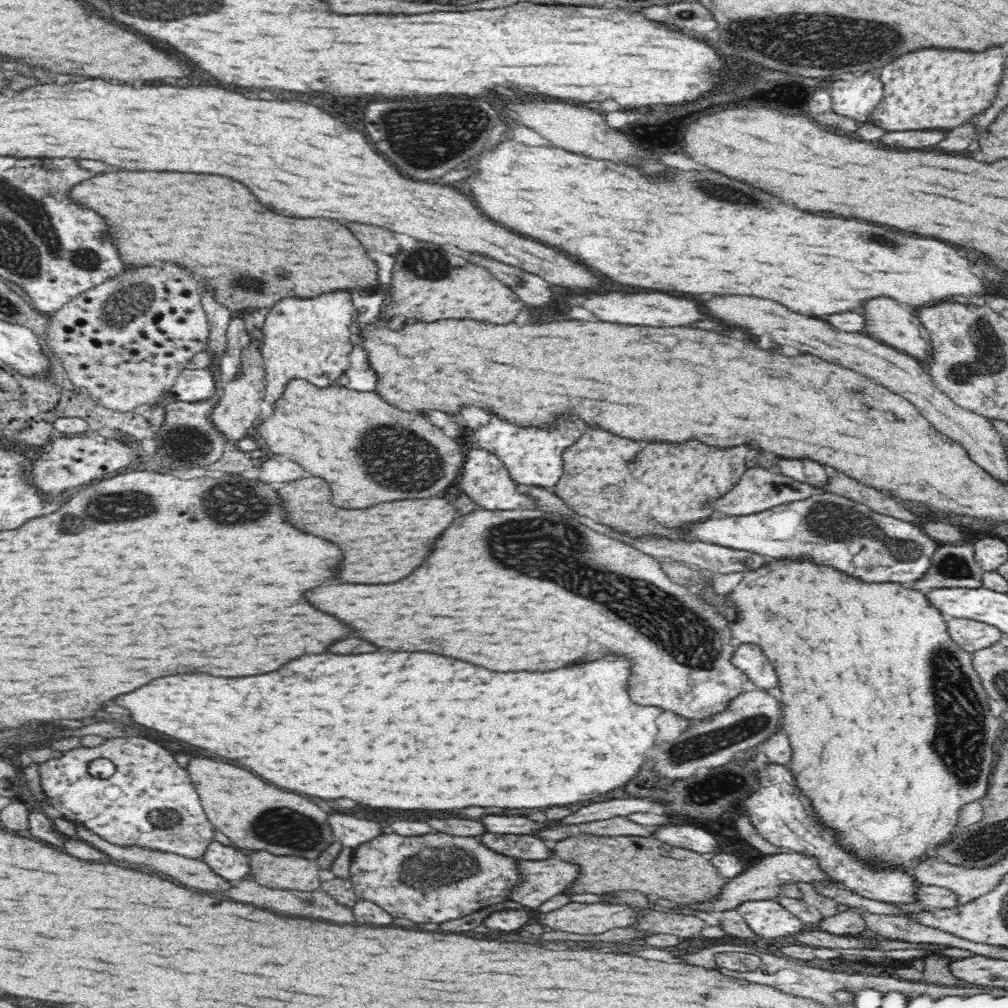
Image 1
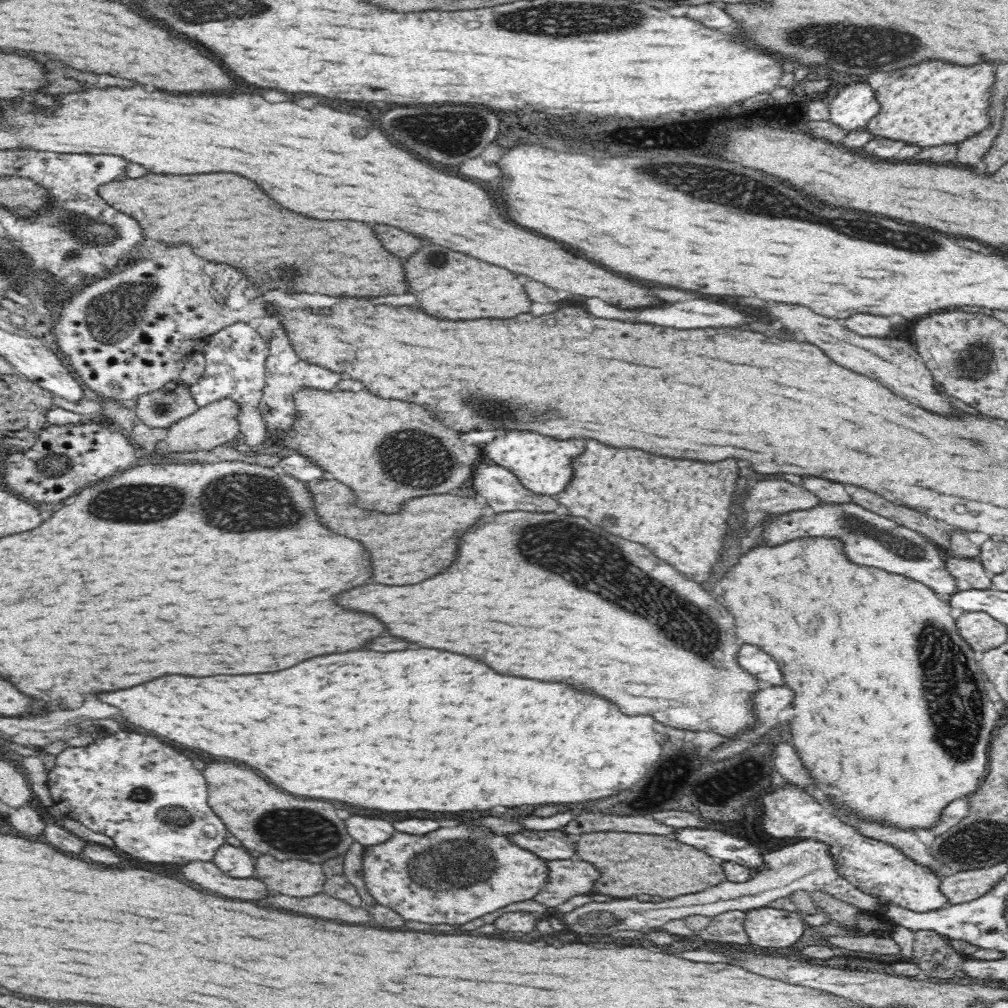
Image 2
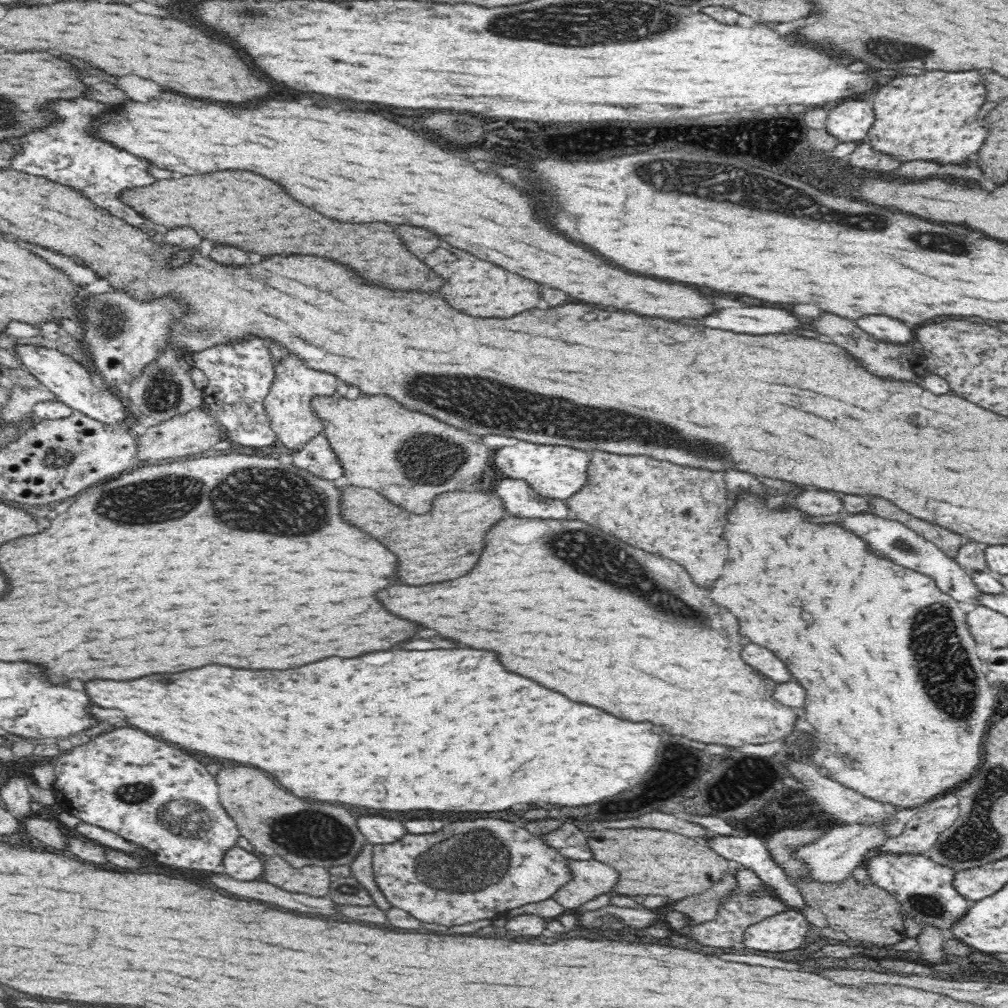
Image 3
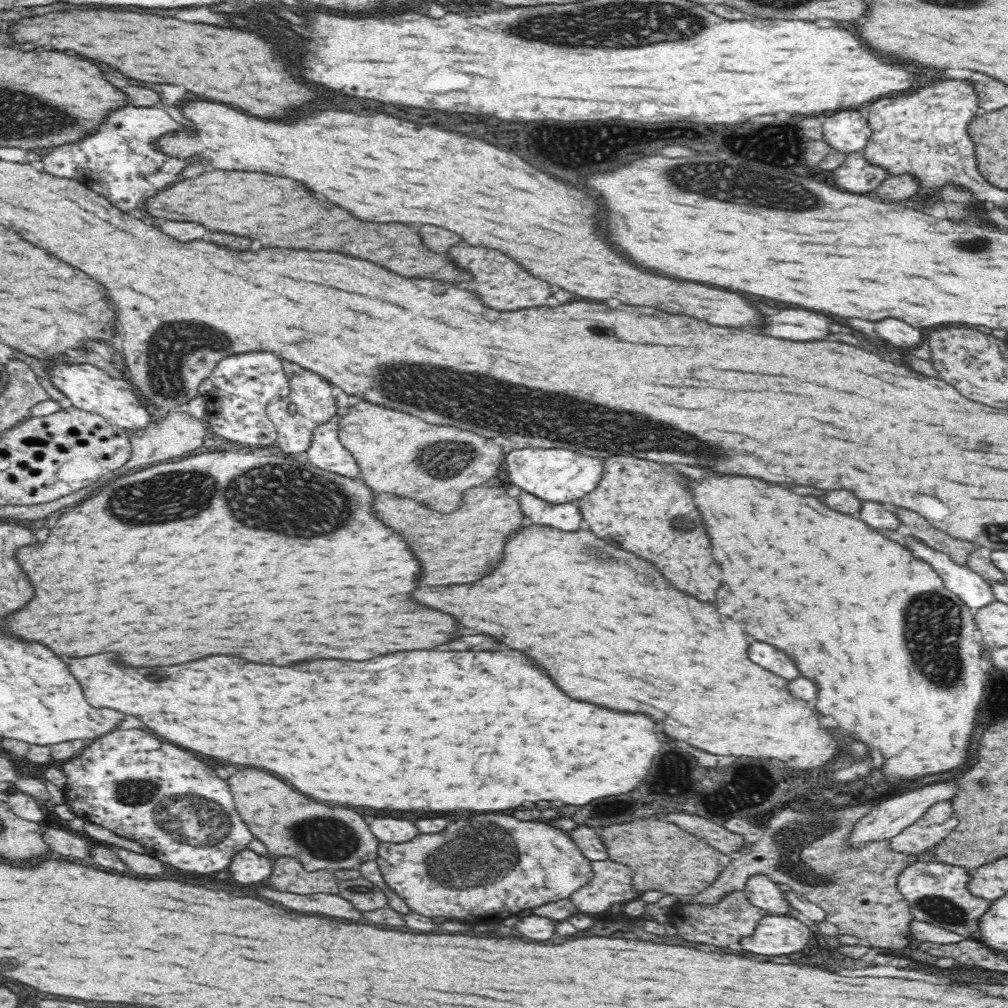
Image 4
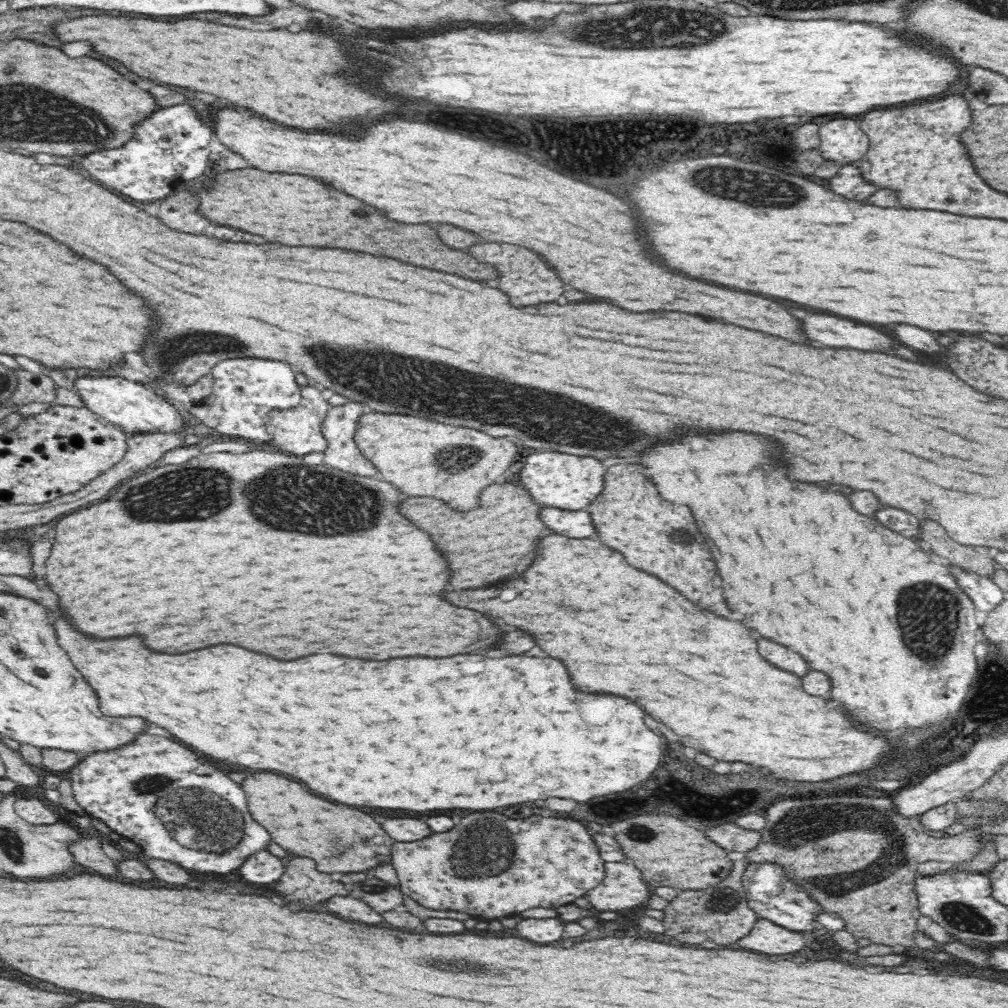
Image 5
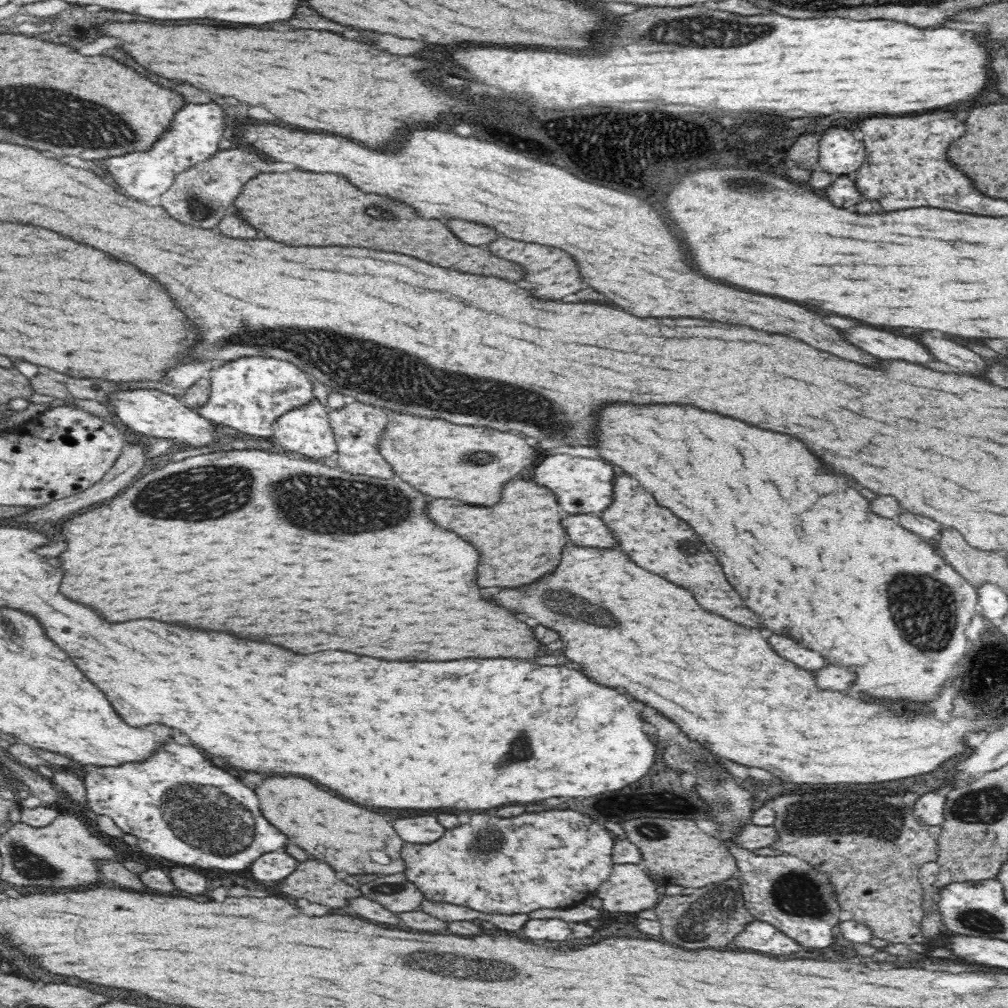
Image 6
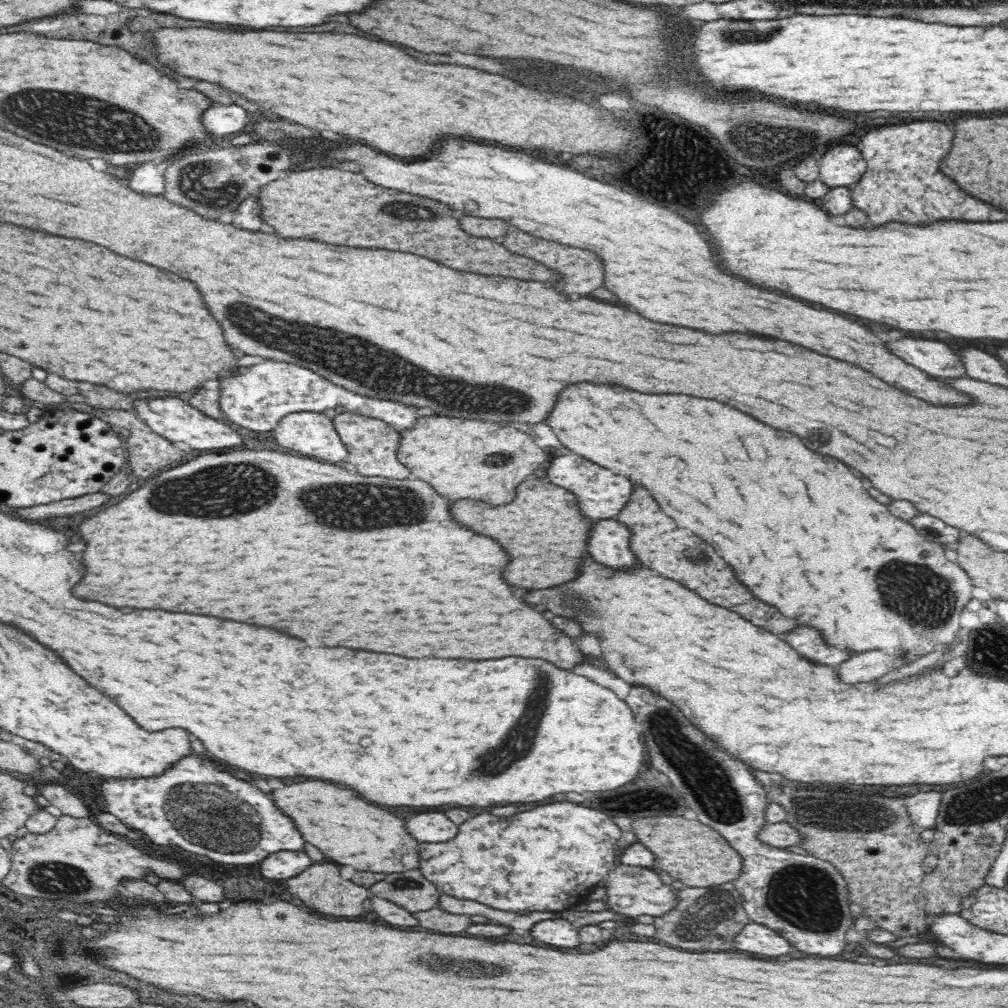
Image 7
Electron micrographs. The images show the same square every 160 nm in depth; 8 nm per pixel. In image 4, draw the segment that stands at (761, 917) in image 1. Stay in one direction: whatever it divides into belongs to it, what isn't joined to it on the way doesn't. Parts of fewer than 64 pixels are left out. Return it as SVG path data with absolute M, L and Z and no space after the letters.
M771 914L758 922L755 932L742 938L740 944L748 952L782 956L803 950L808 944L810 930L790 915Z

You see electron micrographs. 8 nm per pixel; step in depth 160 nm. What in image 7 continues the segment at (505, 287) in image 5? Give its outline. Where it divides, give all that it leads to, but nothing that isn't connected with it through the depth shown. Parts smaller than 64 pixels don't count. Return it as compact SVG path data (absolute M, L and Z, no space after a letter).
M512 232L512 234L504 236L502 246L506 246L514 254L534 258L534 260L542 262L544 266L550 266L550 270L556 270L560 276L560 280L556 282L558 284L556 288L560 288L566 294L588 294L588 292L602 286L602 278L604 278L602 276L602 264L600 264L600 258L596 254L590 254L590 250L580 250L580 248L556 244L556 242L538 240L530 234L524 234L524 232Z

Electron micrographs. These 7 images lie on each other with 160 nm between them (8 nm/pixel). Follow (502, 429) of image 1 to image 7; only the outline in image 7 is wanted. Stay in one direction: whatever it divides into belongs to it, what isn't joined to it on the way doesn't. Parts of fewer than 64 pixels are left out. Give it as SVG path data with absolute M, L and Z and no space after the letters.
M556 454L556 456L560 456L560 458L556 458L552 468L548 470L550 482L560 484L562 488L566 488L572 494L576 494L578 508L582 510L584 516L588 516L592 520L616 519L616 514L624 508L624 504L630 498L632 482L628 478L618 476L612 470L606 470L606 468L602 468L602 466L598 466L598 464L594 464L594 462L586 460L586 458L580 458L576 454L570 454L570 456Z

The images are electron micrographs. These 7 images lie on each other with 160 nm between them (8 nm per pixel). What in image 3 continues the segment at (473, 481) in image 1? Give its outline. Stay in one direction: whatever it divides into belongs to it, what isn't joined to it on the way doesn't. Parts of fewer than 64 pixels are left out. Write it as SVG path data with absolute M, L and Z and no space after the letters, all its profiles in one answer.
M509 477L499 479L493 485L496 497L504 503L508 515L520 518L564 518L571 517L566 503L558 499L540 496L530 485Z

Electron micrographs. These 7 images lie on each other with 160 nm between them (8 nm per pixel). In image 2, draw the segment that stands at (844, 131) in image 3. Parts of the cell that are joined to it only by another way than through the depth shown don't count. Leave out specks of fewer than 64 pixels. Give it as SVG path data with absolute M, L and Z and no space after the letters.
M867 81L852 82L830 100L829 120L844 130L862 129L878 114L880 107L875 91Z

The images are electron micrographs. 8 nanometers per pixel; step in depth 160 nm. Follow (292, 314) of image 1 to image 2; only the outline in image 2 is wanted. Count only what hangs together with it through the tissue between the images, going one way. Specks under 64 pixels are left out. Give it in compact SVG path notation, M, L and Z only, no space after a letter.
M280 320L279 325L272 329L268 343L269 354L265 362L267 377L258 409L260 409L268 429L277 429L283 433L293 428L295 420L293 394L297 390L303 387L310 387L318 390L332 391L337 389L338 382L345 375L340 372L332 372L319 364L312 364L302 360L293 349L293 344Z

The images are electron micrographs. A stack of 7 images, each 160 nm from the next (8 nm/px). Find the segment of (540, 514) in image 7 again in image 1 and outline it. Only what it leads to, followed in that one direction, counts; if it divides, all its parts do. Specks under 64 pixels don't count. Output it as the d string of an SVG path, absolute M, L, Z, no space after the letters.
M304 476L288 482L280 488L280 496L290 524L342 548L344 560L336 580L348 584L386 584L408 576L426 560L434 540L456 518L454 505L446 502L442 495L424 500L396 500L366 510L342 510L328 504L330 486L315 476Z

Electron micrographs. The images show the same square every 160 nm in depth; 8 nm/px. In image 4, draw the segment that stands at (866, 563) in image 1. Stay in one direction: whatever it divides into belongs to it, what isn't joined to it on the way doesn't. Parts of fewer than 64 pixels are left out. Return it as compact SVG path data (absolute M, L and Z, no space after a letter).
M915 537L915 541L906 548L914 558L932 566L945 587L956 597L960 597L969 609L975 611L996 601L988 582L982 575L970 570L966 564L961 565L948 555L932 549L919 537Z

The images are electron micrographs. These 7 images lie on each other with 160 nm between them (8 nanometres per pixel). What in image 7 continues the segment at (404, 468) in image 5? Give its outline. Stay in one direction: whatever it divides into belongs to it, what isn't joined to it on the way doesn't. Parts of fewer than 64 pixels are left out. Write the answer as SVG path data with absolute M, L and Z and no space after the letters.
M440 415L422 416L417 419L413 428L399 432L398 442L396 450L398 461L412 472L414 479L428 482L430 486L434 486L438 494L442 494L448 500L472 498L496 506L508 504L516 496L516 486L524 482L530 474L534 474L534 470L538 470L542 462L546 462L546 454L542 452L542 448L534 444L534 440L528 434L512 426L496 426L496 423L480 420L448 418Z

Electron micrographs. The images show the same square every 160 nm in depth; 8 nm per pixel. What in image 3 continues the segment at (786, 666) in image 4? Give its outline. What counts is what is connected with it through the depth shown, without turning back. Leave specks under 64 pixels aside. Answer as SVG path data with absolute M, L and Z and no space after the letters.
M756 644L744 646L742 658L744 658L746 664L750 664L752 668L756 668L764 676L772 678L774 682L788 682L788 680L792 680L790 672L784 666L784 662L780 658L776 658L770 650L762 648L762 646L756 646Z

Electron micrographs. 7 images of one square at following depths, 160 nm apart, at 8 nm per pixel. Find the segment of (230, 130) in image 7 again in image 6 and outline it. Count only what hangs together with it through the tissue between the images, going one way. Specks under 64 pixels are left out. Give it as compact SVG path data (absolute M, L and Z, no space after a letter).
M188 104L186 108L174 114L170 128L166 128L148 150L102 158L98 164L110 172L114 182L120 188L124 188L126 194L134 196L140 202L148 202L152 198L162 196L179 172L207 161L218 152L218 142L223 137L224 128L226 128L224 108L220 108L218 104Z

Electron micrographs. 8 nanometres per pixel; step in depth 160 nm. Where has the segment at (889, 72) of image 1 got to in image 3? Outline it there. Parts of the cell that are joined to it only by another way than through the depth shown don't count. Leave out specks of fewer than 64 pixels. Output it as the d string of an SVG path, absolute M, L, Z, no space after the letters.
M936 71L924 72L918 76L900 76L882 86L876 94L867 95L875 112L875 121L870 128L866 142L870 143L874 150L890 154L902 162L910 160L938 160L944 164L958 164L976 154L980 150L986 130L976 120L978 110L986 102L986 87L983 81L982 71Z

